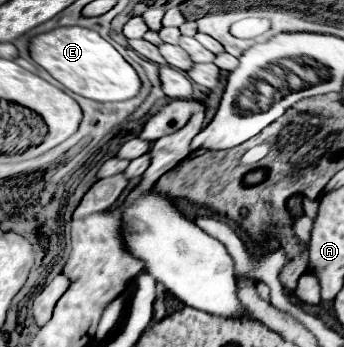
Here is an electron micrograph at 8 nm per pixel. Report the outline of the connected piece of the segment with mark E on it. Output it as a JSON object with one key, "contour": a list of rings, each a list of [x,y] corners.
{"contour":[[[61,26],[33,36],[29,42],[29,54],[65,88],[97,102],[129,100],[137,96],[141,88],[141,80],[133,66],[105,38],[83,26]]]}

